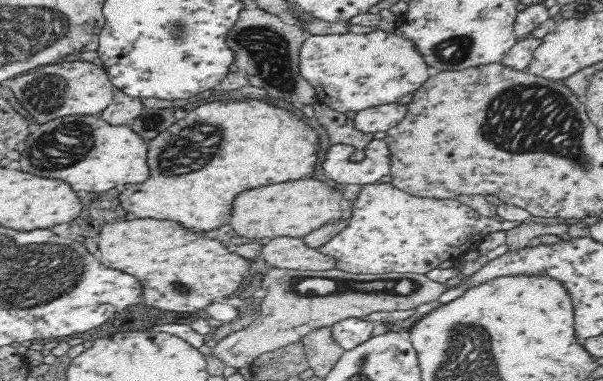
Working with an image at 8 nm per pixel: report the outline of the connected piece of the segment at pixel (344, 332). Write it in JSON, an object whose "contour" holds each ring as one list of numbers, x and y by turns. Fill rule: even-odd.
{"contour":[[354,317,335,322,330,329,336,345,342,351,350,351,370,340,374,326,375,322,372,320]]}

